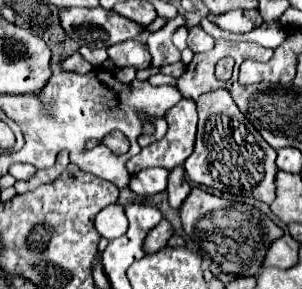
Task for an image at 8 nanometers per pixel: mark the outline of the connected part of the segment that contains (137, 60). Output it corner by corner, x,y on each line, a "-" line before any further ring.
125,40
121,44
109,46
107,54
115,62
115,66
119,66
119,68
127,68
127,66
143,68
145,62
151,62
147,46
139,40

